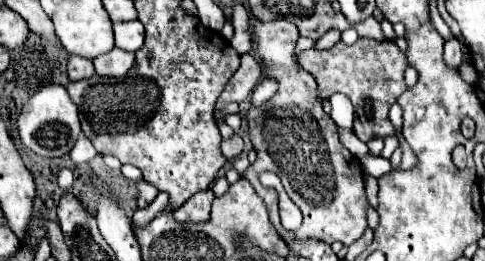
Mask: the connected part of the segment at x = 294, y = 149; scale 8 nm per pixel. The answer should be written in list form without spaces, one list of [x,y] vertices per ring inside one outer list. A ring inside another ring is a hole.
[[[259,20],[255,22],[255,42],[259,46],[261,60],[267,66],[267,76],[279,82],[279,90],[269,102],[259,108],[251,108],[247,114],[249,138],[253,142],[253,148],[257,148],[257,160],[245,170],[243,176],[251,184],[261,186],[259,174],[267,170],[275,172],[281,178],[289,198],[303,212],[303,226],[297,232],[285,230],[279,218],[271,216],[273,226],[287,244],[297,240],[303,242],[309,238],[317,238],[325,244],[353,244],[367,230],[367,198],[363,188],[363,170],[361,164],[345,150],[345,146],[339,144],[337,126],[323,112],[321,100],[317,98],[315,78],[295,64],[293,50],[297,38],[297,26],[287,20],[275,20],[267,24]],[[323,228],[325,232],[331,232],[331,236],[315,234],[323,232]]]

